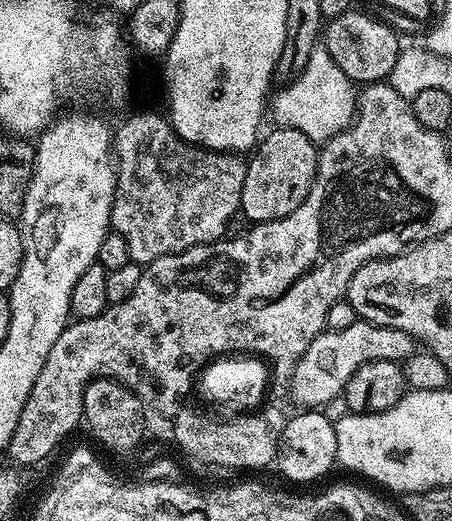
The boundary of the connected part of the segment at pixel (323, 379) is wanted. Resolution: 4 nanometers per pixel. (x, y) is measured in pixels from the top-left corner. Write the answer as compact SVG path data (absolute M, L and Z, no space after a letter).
M357 318L353 322L353 326L348 326L346 330L337 330L336 332L324 330L320 332L317 338L313 338L313 342L307 347L305 354L299 359L293 370L293 378L289 389L290 395L295 395L296 402L304 409L322 409L323 405L329 402L331 398L342 396L343 387L349 382L349 378L353 378L355 371L361 366L365 366L365 362L377 362L378 360L405 362L416 351L417 341L415 337L410 336L405 330L371 324L367 320Z

